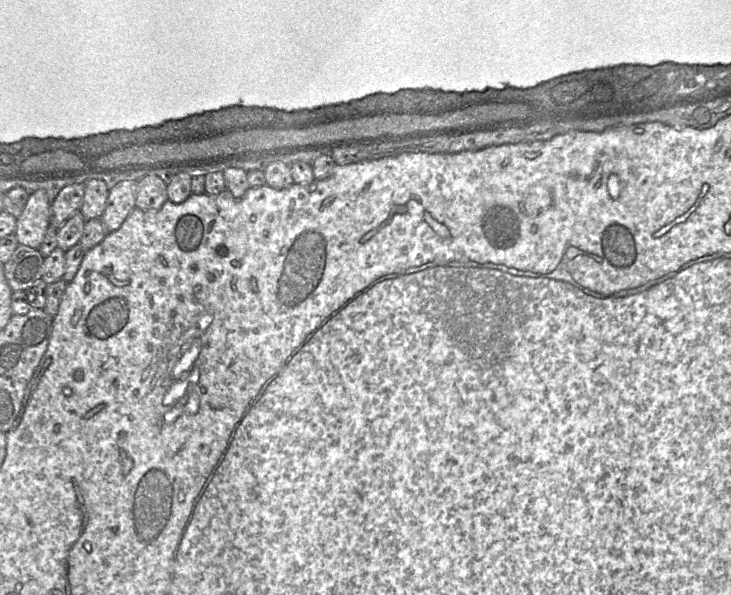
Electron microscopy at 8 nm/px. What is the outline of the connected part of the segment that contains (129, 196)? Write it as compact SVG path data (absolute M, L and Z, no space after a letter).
M123 181L110 191L103 212L102 223L108 233L118 230L136 207L137 182Z

